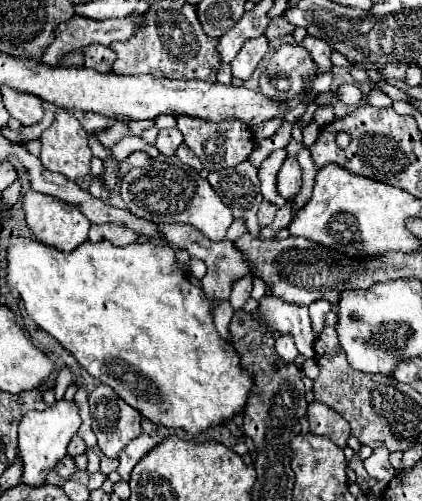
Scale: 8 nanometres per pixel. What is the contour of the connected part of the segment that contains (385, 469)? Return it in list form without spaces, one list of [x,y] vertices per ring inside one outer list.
[[[376,448],[372,452],[372,456],[364,460],[364,468],[366,468],[370,478],[382,480],[382,482],[390,482],[396,476],[396,470],[388,462],[388,454],[390,452],[386,448]]]

